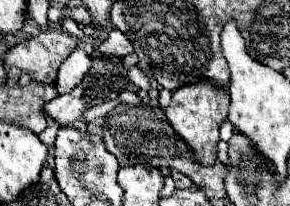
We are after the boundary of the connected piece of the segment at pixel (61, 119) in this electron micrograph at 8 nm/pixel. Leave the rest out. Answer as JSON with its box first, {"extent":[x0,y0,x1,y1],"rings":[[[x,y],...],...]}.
{"extent":[44,57,128,131],"rings":[[[92,57],[92,67],[90,71],[84,75],[82,83],[76,85],[70,93],[66,95],[58,95],[56,99],[48,101],[44,105],[48,117],[56,119],[60,125],[70,125],[70,127],[76,127],[80,131],[87,130],[86,117],[84,117],[84,111],[88,107],[94,107],[94,105],[100,105],[100,103],[106,103],[106,101],[114,101],[120,91],[124,91],[124,87],[128,85],[128,71],[122,63],[122,57]]]}

